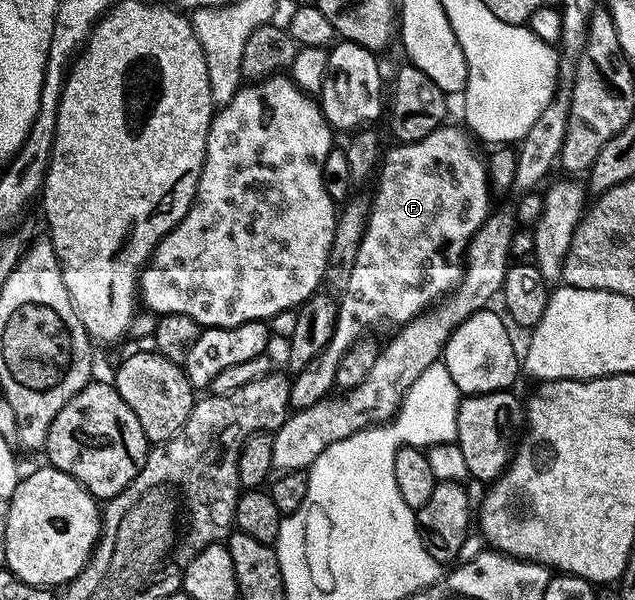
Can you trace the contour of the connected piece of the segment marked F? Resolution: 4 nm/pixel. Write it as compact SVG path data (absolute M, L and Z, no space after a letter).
M446 123L423 139L394 144L394 149L384 154L375 177L377 190L371 193L369 222L365 225L365 234L353 265L347 270L349 282L345 285L345 294L339 297L331 343L292 378L289 386L290 410L309 408L330 396L343 355L368 334L365 332L372 325L385 320L394 321L395 326L401 327L441 301L460 284L469 241L491 212L491 186L486 162L477 154L473 146L474 138L464 128L461 129Z

